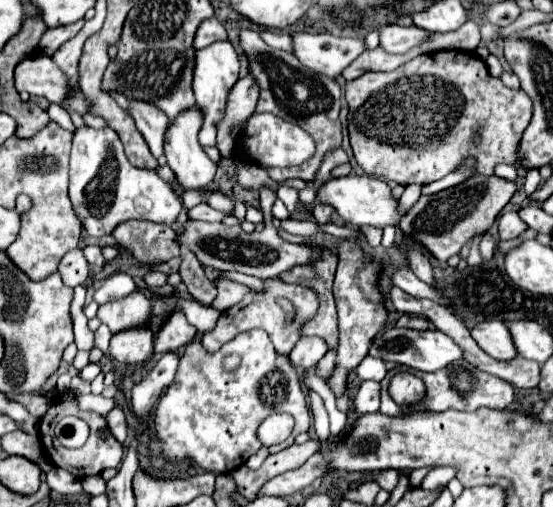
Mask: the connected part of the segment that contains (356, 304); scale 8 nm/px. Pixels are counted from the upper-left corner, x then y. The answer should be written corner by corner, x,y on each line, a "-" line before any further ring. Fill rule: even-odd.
341,240
339,244
339,266
337,276
333,284
333,294
337,302
337,314
339,314
339,348
337,348
337,368
333,376
327,380
335,396
341,396
345,390
345,378
347,374
367,356
367,350
371,346
371,340
385,324
385,308
383,298
379,294
377,286
377,266
369,260
369,256
355,244
355,240

